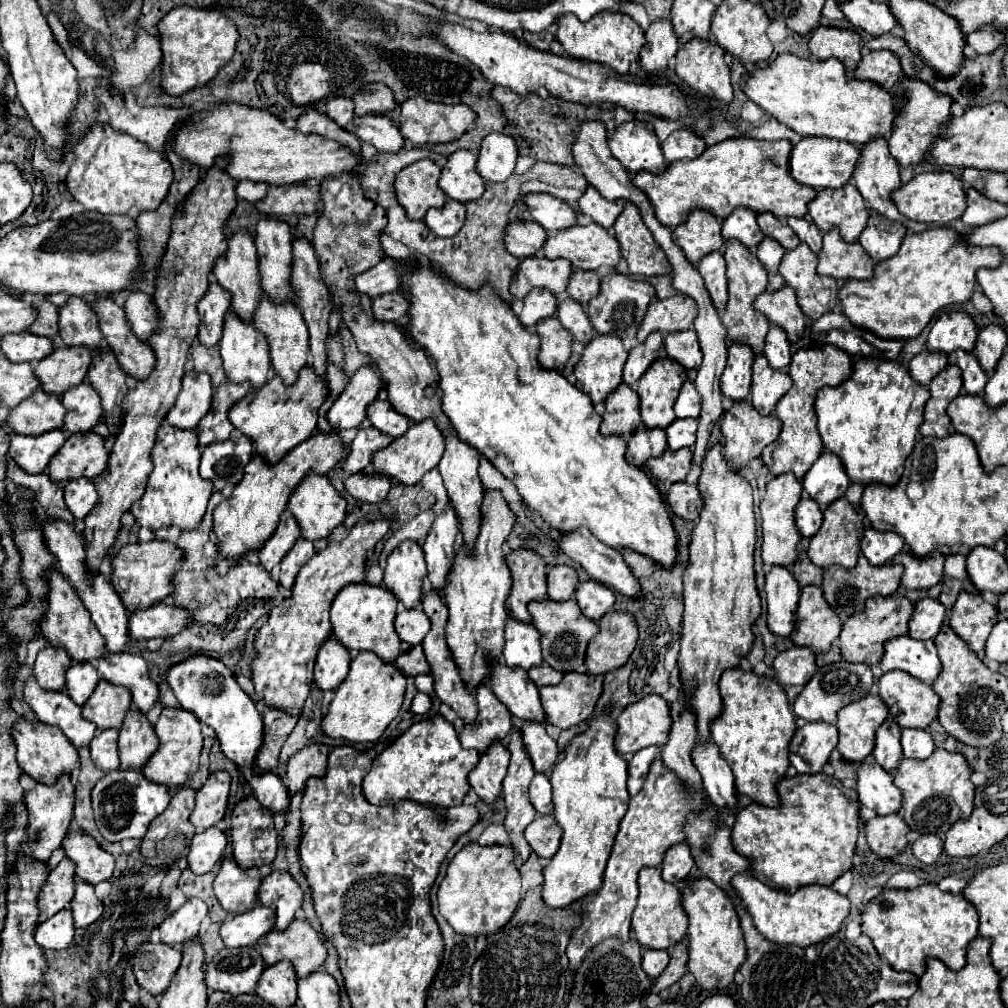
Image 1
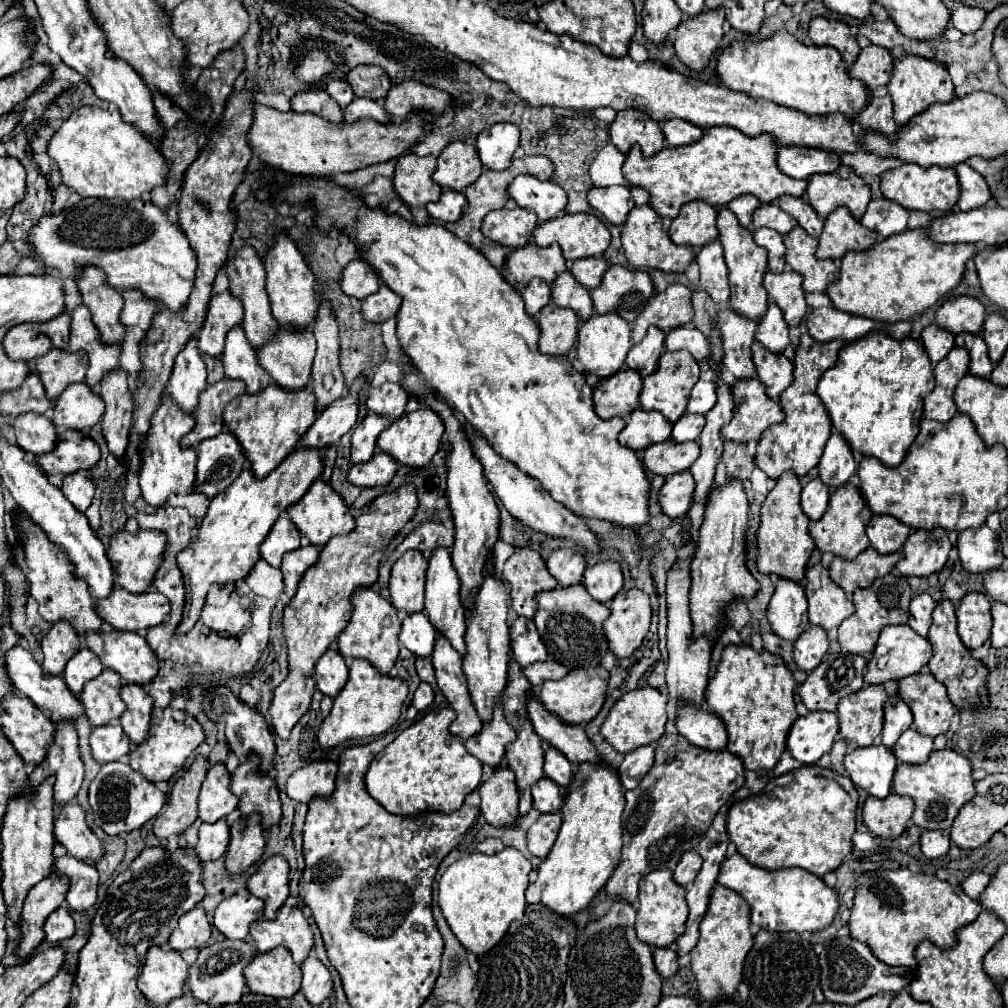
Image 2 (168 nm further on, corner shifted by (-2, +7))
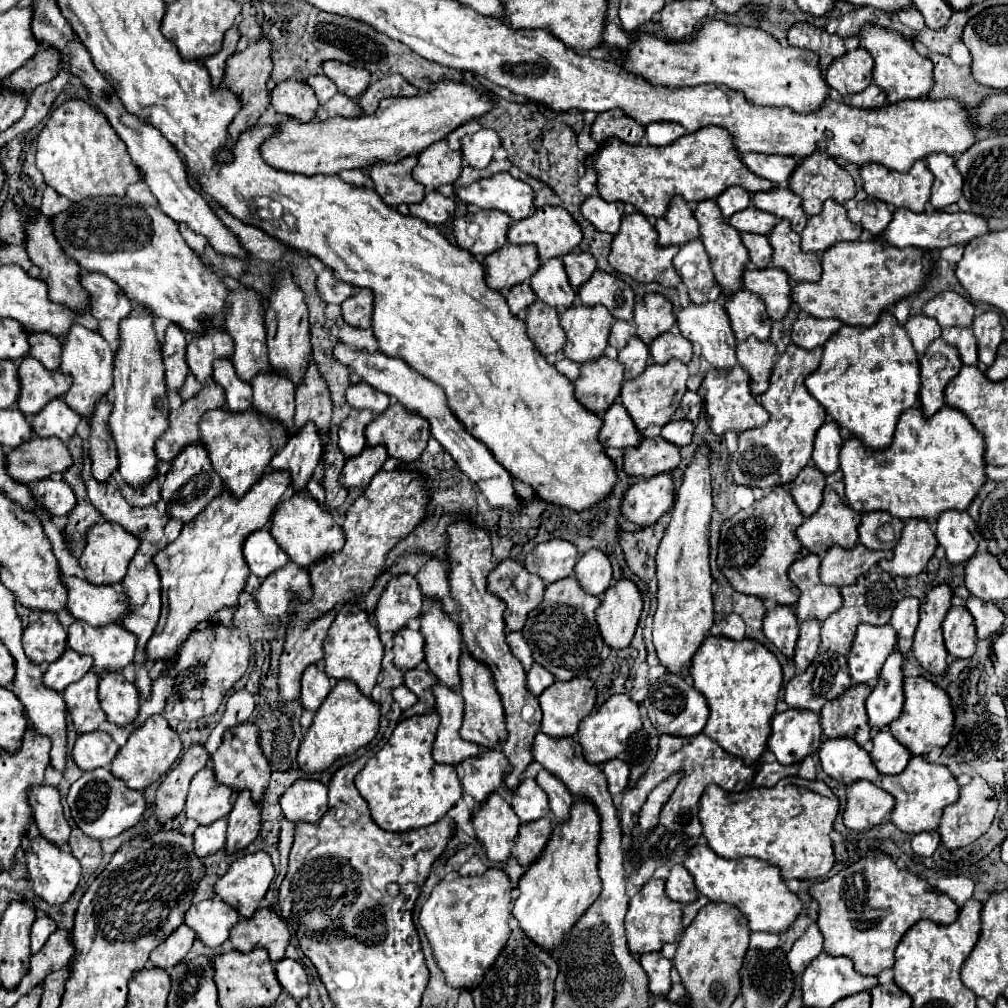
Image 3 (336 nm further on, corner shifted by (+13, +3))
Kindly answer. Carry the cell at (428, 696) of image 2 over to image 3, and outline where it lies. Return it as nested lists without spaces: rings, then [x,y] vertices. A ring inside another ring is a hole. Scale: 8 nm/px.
[[[400,685],[400,687],[392,689],[392,697],[394,697],[394,701],[396,701],[402,709],[408,709],[408,707],[412,707],[412,705],[418,701],[416,695],[414,695],[406,685]]]

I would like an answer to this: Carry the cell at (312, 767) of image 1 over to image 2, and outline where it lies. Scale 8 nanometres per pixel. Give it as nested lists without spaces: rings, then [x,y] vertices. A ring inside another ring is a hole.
[[[331,759],[309,761],[287,779],[287,795],[295,801],[309,803],[313,797],[327,797],[335,789],[337,763]]]

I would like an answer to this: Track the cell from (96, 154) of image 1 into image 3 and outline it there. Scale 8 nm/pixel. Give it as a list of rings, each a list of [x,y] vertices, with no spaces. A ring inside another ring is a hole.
[[[72,99],[56,107],[38,135],[36,167],[42,171],[44,181],[70,201],[100,195],[124,195],[128,185],[140,181],[140,171],[132,165],[128,149],[108,119],[94,105]]]

